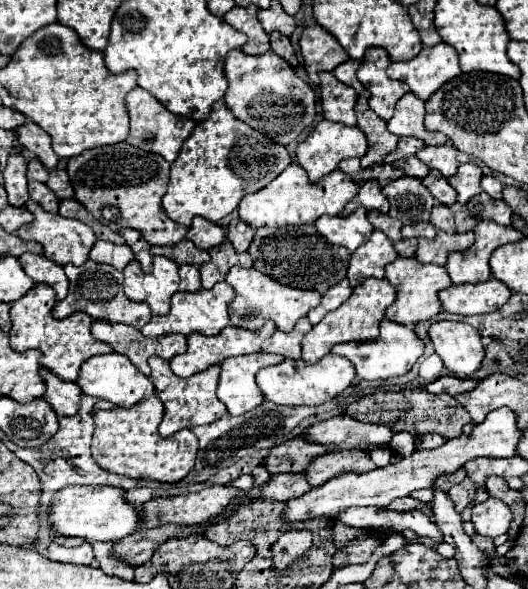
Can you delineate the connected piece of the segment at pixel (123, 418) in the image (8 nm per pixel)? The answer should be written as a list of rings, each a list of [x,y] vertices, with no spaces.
[[[156,395],[136,403],[130,409],[112,405],[108,401],[96,401],[94,405],[94,439],[92,457],[94,461],[116,475],[126,475],[134,479],[154,479],[162,483],[182,481],[194,467],[198,453],[196,435],[186,429],[178,431],[174,437],[162,439],[158,435],[158,425],[162,421],[164,407]]]

